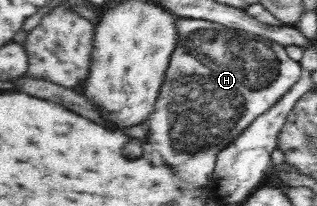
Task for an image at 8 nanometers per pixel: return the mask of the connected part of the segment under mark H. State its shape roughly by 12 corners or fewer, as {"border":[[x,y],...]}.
{"border":[[179,19],[151,145],[189,185],[301,77],[285,47]]}

